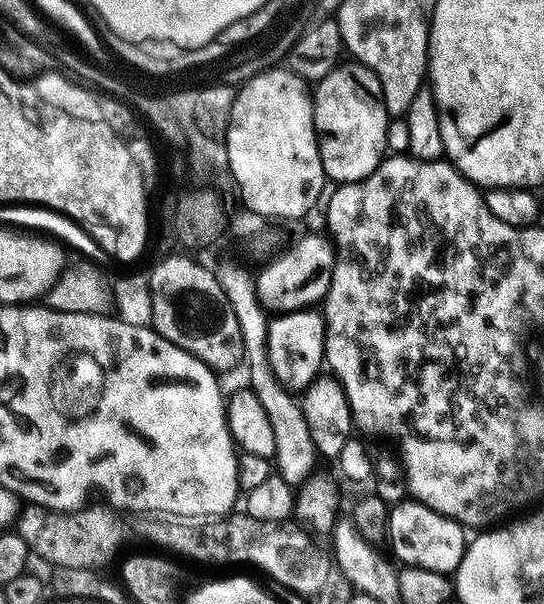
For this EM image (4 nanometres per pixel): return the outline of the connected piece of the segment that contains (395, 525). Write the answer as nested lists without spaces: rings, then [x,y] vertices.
[[[405,499],[390,510],[390,528],[388,543],[394,547],[394,553],[402,560],[403,566],[415,565],[428,571],[440,571],[453,574],[460,567],[460,559],[464,559],[468,544],[467,530],[458,522],[432,511],[424,503],[413,499]]]

